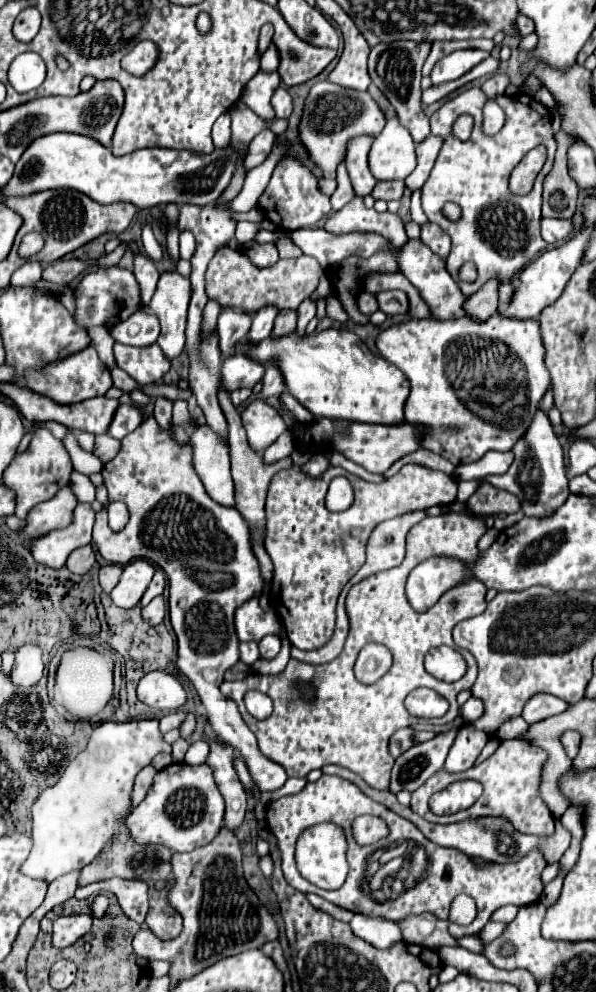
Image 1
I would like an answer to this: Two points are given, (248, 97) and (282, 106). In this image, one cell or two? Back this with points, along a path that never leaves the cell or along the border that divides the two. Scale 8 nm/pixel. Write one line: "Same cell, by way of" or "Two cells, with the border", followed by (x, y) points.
Two cells, with the border (276, 117), (274, 109), (271, 104), (271, 99), (275, 93), (275, 90), (280, 85), (282, 85)

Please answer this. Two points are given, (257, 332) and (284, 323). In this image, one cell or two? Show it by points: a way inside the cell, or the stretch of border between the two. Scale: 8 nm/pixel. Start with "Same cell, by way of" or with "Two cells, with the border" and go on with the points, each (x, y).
Two cells, with the border (271, 337), (272, 327), (274, 326), (275, 318), (277, 317), (277, 312)

